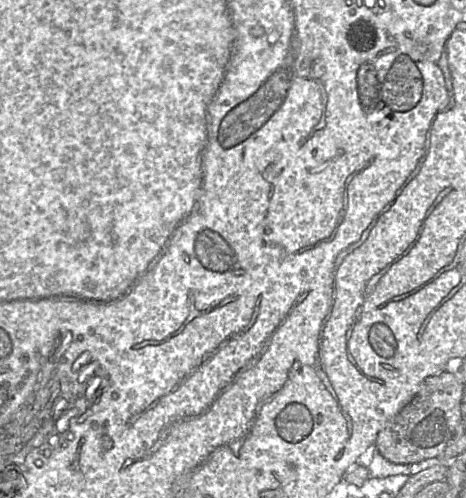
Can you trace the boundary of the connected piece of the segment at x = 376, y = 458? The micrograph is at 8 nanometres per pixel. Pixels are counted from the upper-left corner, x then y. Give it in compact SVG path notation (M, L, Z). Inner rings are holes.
M373 448L361 461L361 464L368 469L370 477L373 478L393 475L411 476L437 463L439 459L428 459L414 464L396 464L385 459L376 448Z

